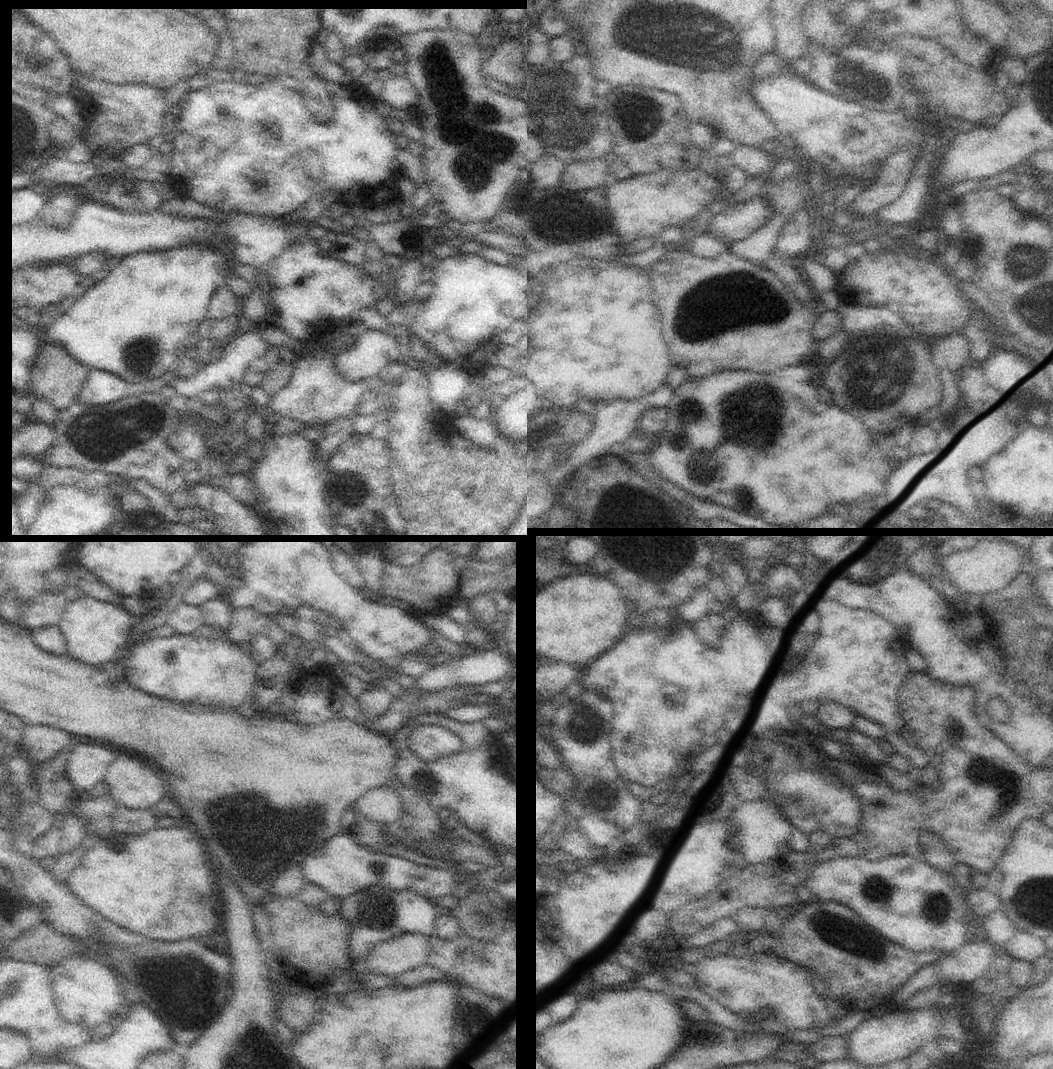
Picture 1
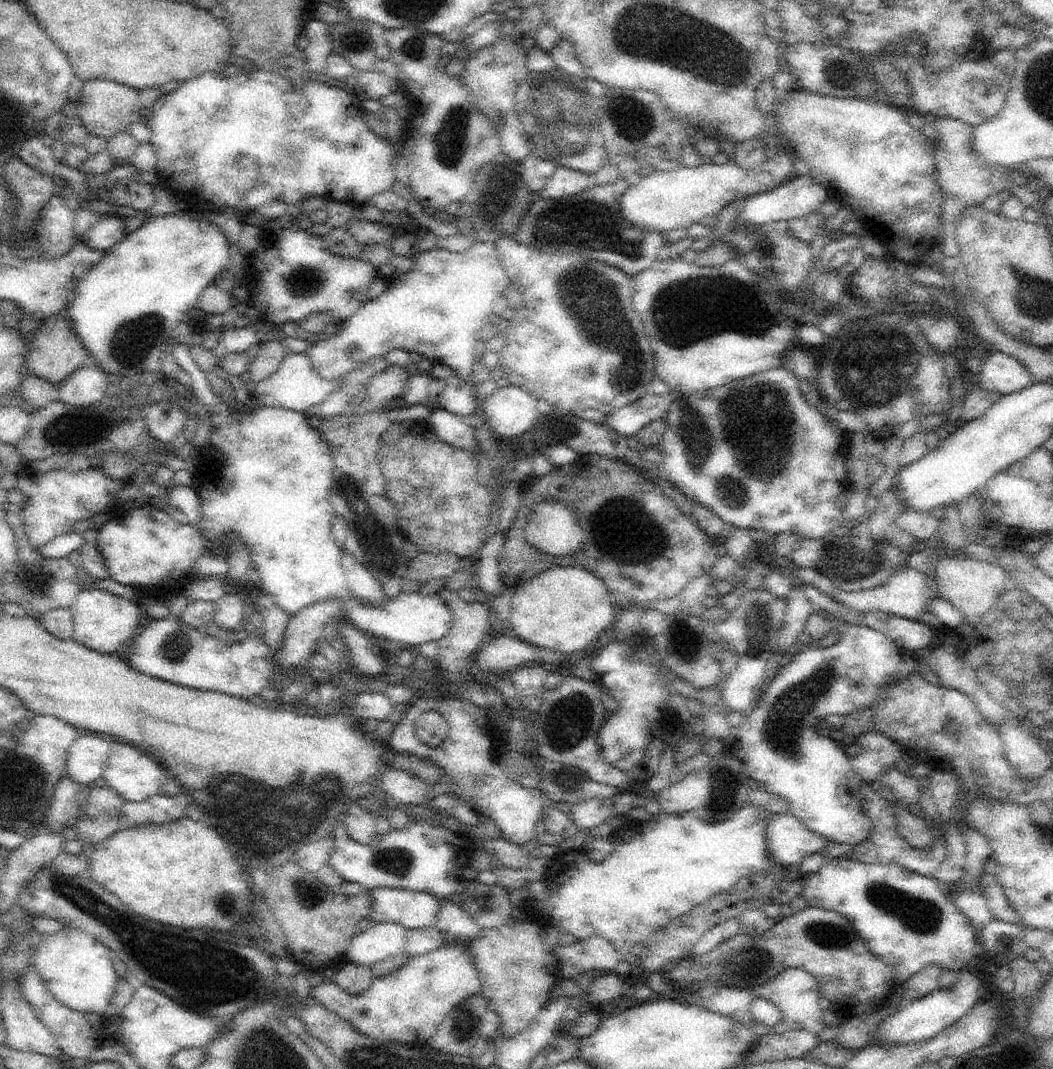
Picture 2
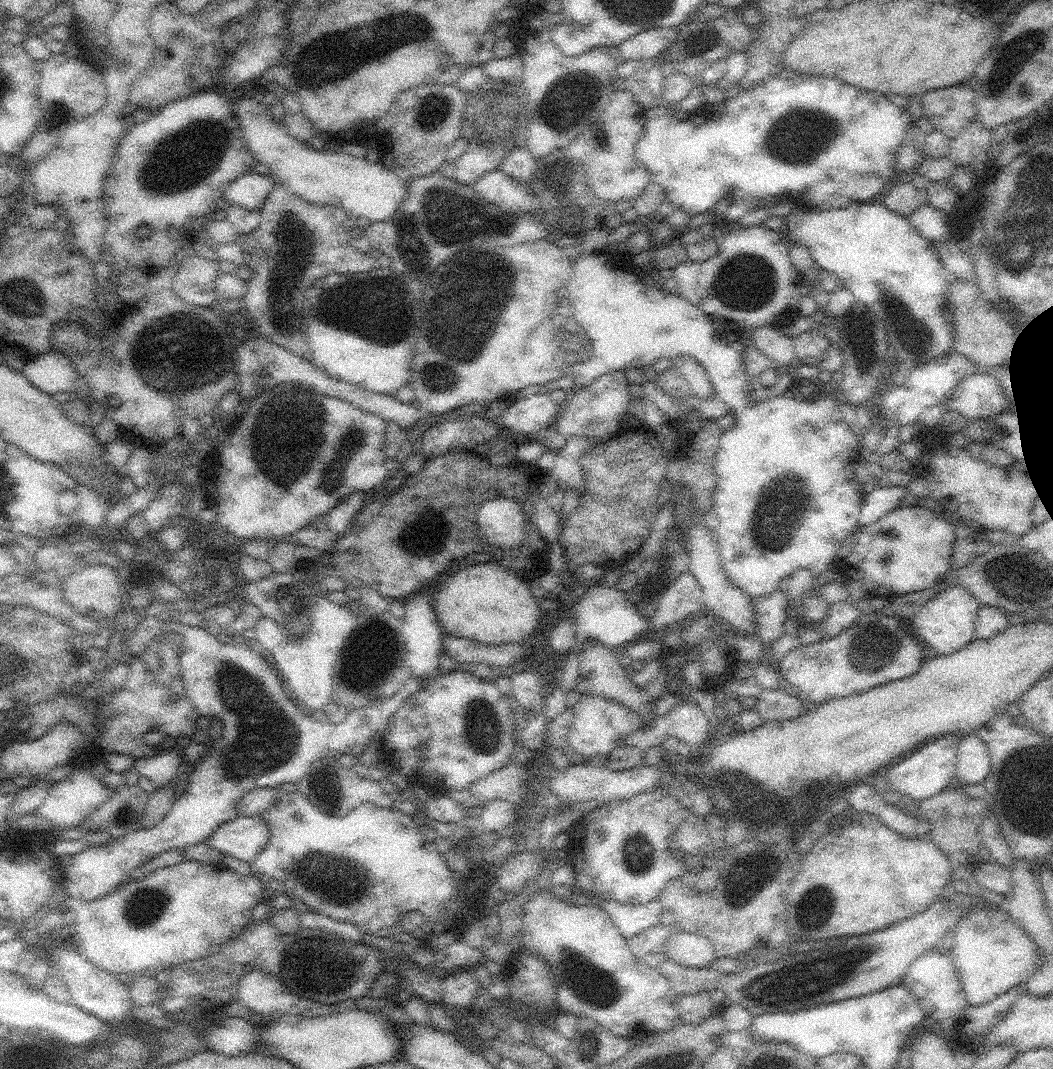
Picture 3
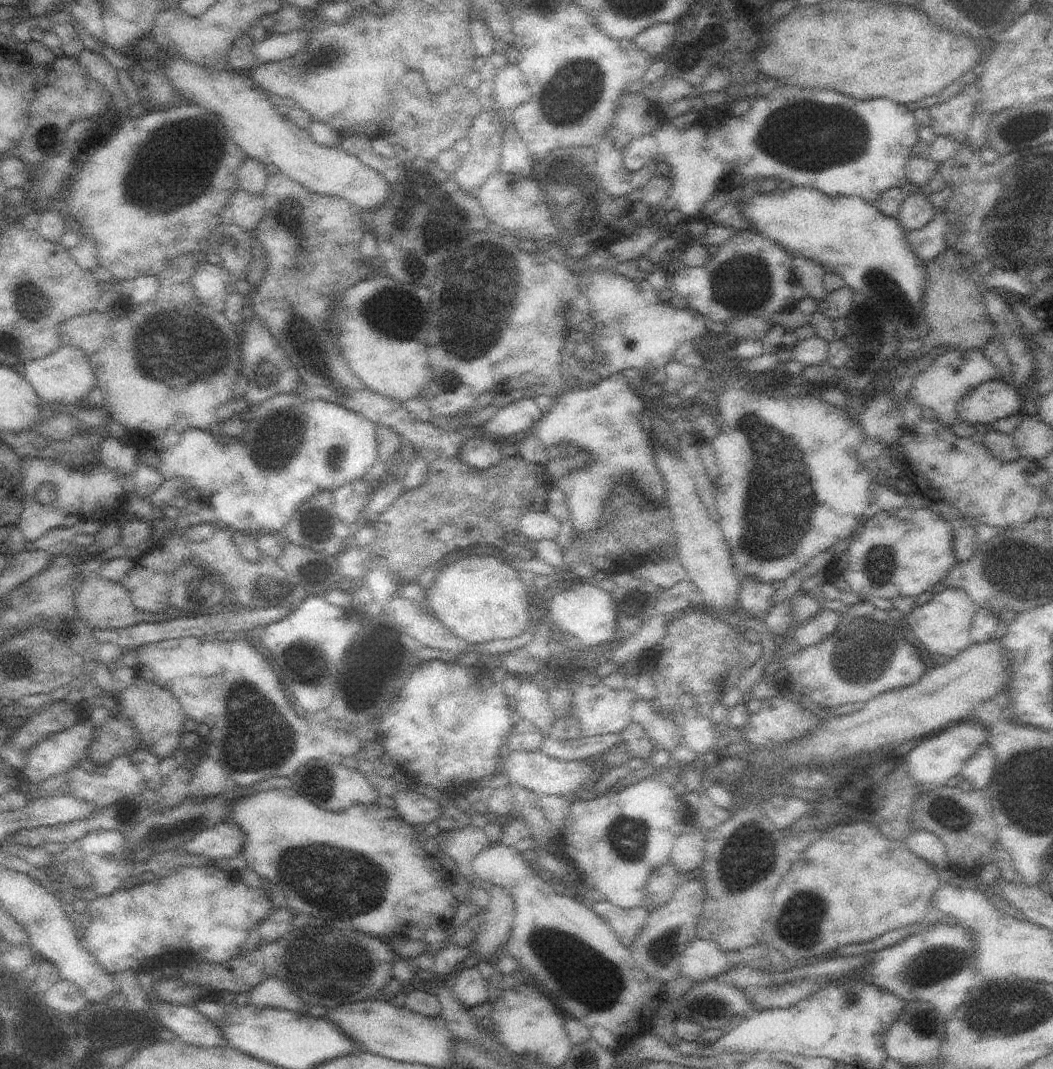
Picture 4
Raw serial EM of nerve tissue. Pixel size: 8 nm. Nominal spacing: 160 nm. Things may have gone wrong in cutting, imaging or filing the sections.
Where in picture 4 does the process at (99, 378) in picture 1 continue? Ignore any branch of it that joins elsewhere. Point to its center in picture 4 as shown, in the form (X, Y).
(996, 400)

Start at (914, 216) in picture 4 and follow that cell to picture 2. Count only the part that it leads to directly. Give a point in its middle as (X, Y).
(102, 236)

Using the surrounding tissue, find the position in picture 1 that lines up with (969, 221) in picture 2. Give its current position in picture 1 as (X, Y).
(977, 220)

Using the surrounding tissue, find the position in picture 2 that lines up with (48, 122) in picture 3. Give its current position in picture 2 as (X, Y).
(1004, 122)

